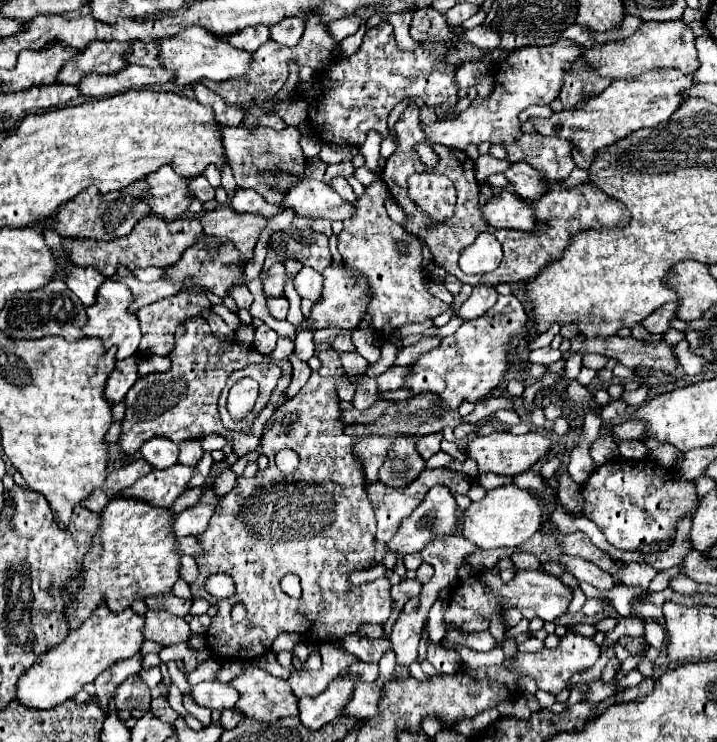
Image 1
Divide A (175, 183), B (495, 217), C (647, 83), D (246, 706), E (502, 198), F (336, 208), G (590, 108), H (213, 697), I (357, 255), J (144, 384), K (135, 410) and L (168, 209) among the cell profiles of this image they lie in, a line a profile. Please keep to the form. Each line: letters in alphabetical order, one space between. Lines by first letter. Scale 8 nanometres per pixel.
A L
B E
C G
D
F
H
I
J K

